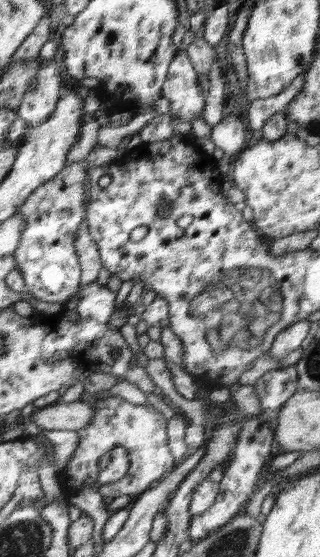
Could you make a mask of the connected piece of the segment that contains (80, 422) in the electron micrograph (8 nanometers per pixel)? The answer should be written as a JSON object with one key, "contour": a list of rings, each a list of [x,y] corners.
{"contour":[[[59,400],[40,408],[38,412],[31,414],[27,421],[46,429],[76,431],[90,424],[92,414],[92,406],[82,401],[64,403]]]}

